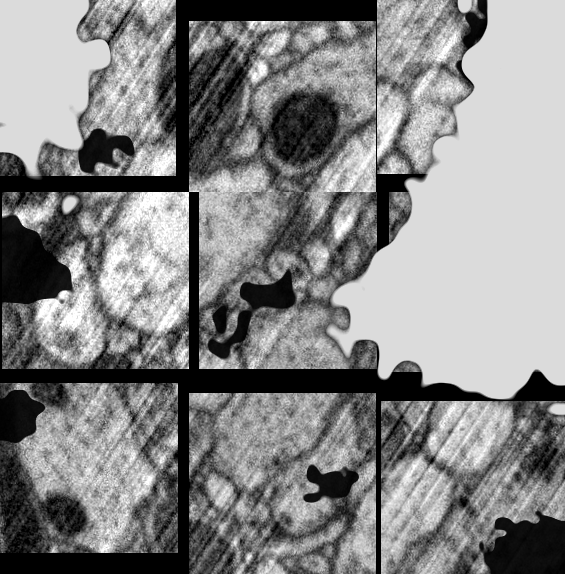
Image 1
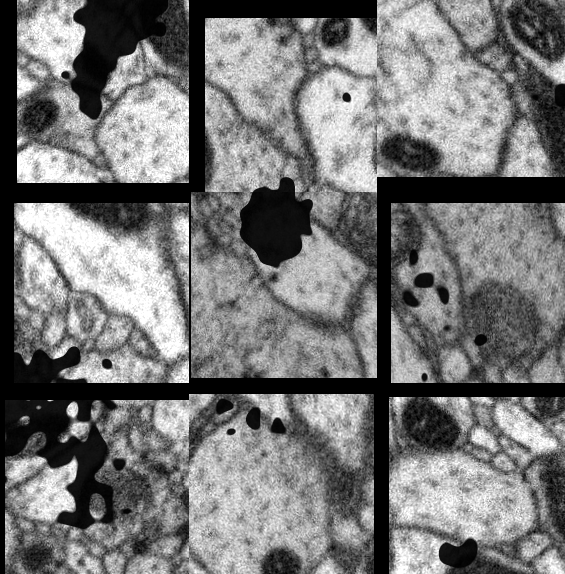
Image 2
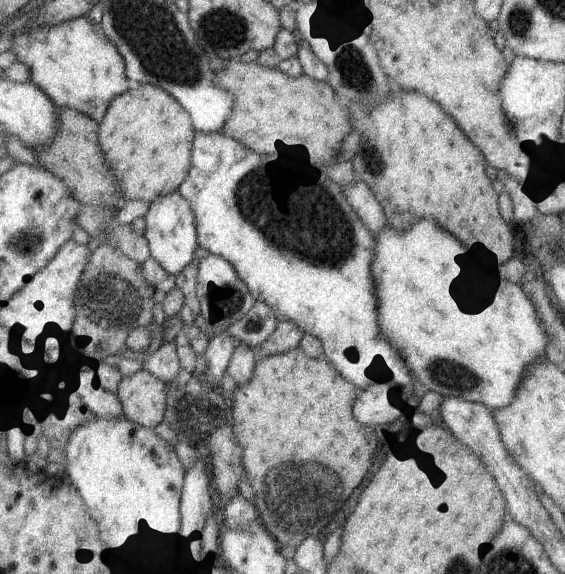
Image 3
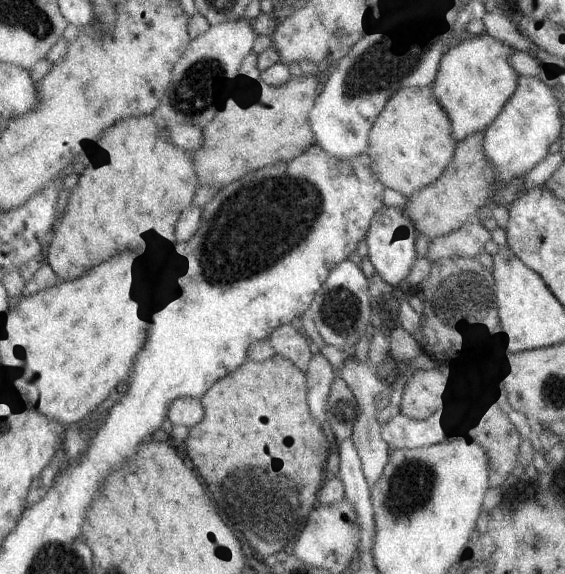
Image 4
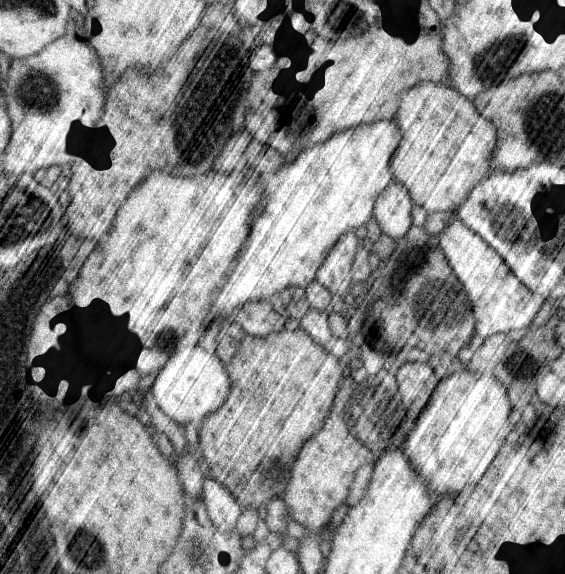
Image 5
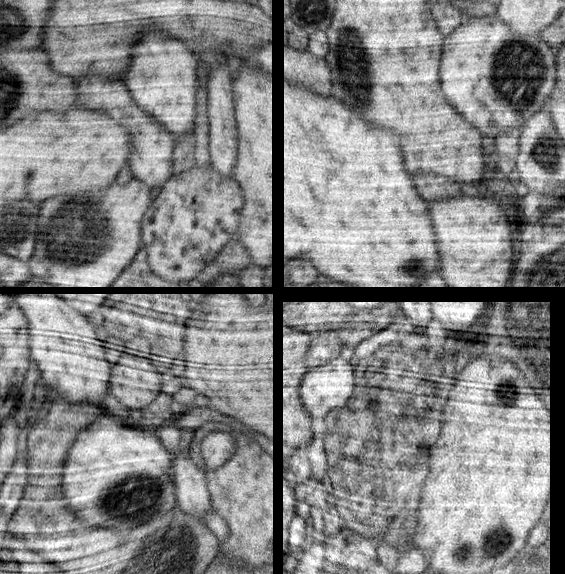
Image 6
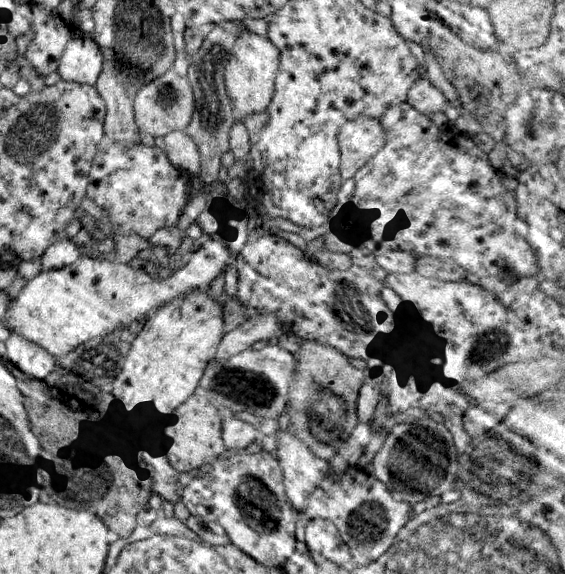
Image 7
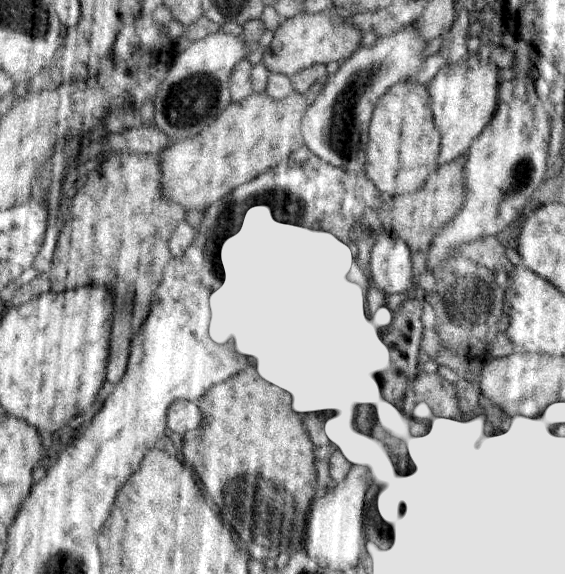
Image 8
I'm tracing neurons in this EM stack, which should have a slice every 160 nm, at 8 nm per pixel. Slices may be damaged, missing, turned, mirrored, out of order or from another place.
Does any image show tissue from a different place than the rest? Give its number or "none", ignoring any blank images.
7

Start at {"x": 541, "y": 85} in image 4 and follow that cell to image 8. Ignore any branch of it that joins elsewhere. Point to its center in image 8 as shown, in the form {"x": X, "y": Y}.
{"x": 505, "y": 164}

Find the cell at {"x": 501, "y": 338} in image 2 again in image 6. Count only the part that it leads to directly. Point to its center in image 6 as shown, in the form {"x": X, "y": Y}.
{"x": 249, "y": 363}

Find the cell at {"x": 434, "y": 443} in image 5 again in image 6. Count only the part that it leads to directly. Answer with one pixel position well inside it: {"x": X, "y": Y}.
{"x": 62, "y": 339}

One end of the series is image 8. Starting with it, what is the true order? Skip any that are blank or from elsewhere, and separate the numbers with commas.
8, 4, 3, 2, 5, 1, 6

